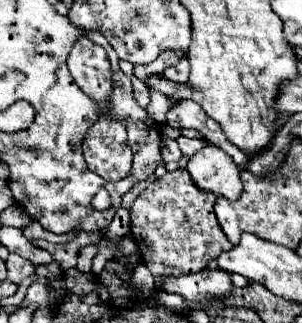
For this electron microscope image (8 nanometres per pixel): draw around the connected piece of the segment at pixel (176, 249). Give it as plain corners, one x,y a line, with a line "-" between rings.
186,169
152,181
134,201
130,213
130,233
140,249
142,263
150,269
154,279
162,275
180,275
202,271
208,261
230,251
232,243
222,235
214,215
216,195
198,191

